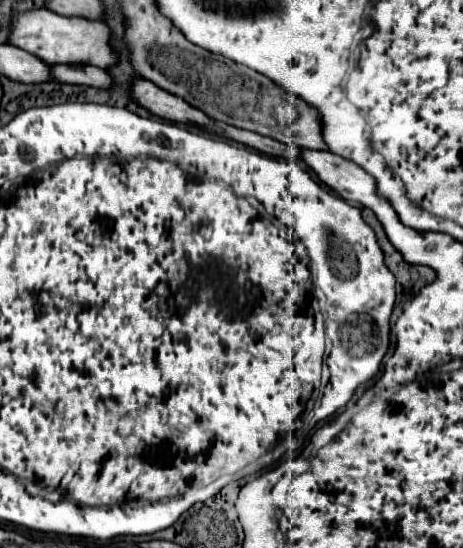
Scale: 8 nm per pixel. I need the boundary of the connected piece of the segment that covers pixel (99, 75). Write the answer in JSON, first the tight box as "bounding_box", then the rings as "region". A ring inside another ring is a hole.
{"bounding_box":[49,65,111,87],"region":[[[51,65],[49,71],[51,79],[61,83],[77,83],[77,85],[91,85],[91,87],[109,87],[111,77],[105,69],[93,67],[93,65]]]}

